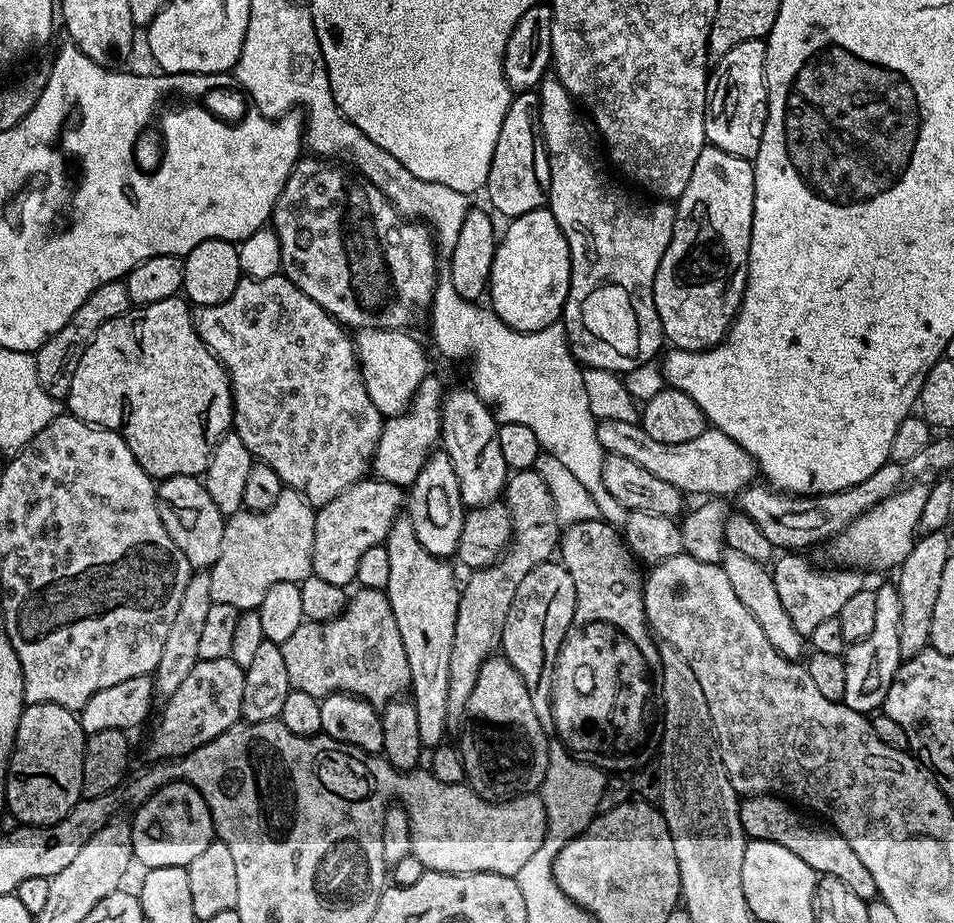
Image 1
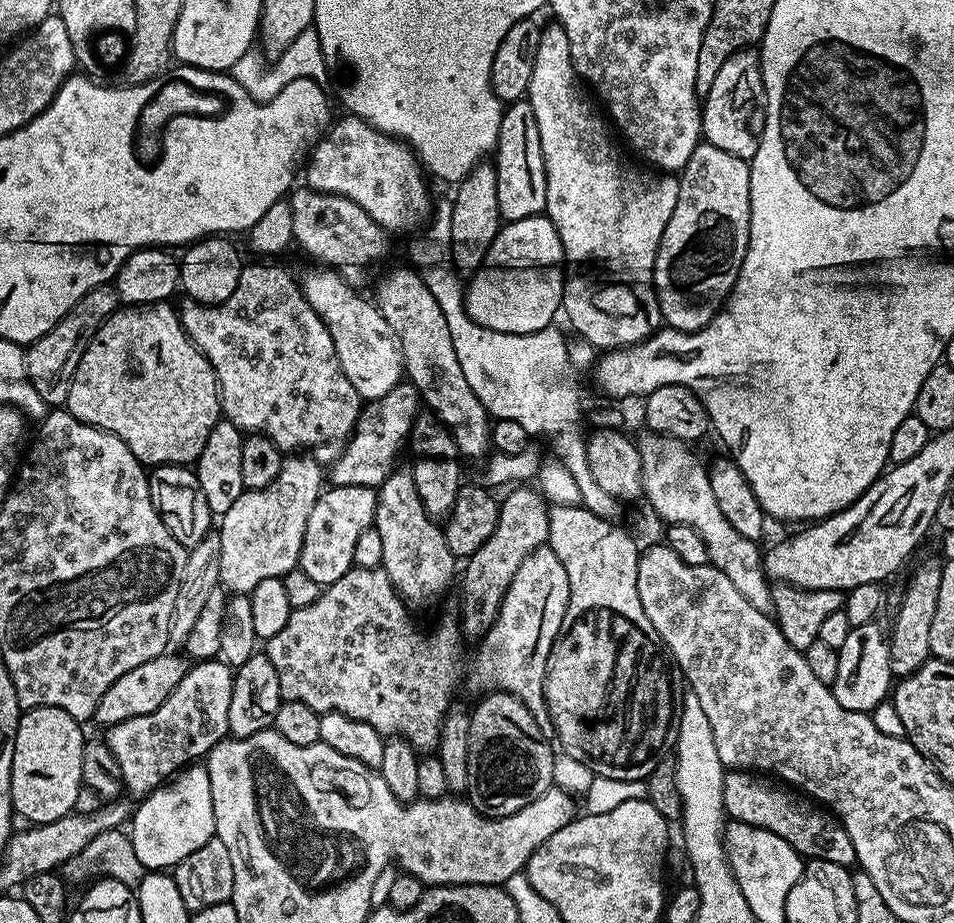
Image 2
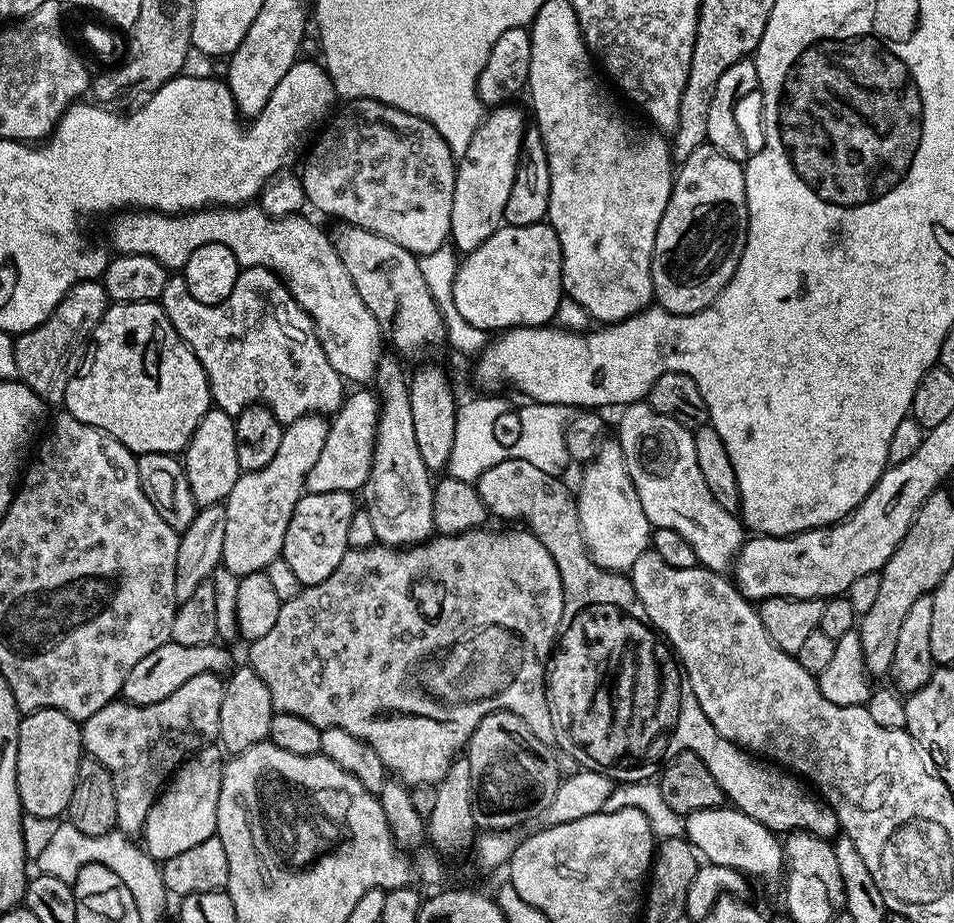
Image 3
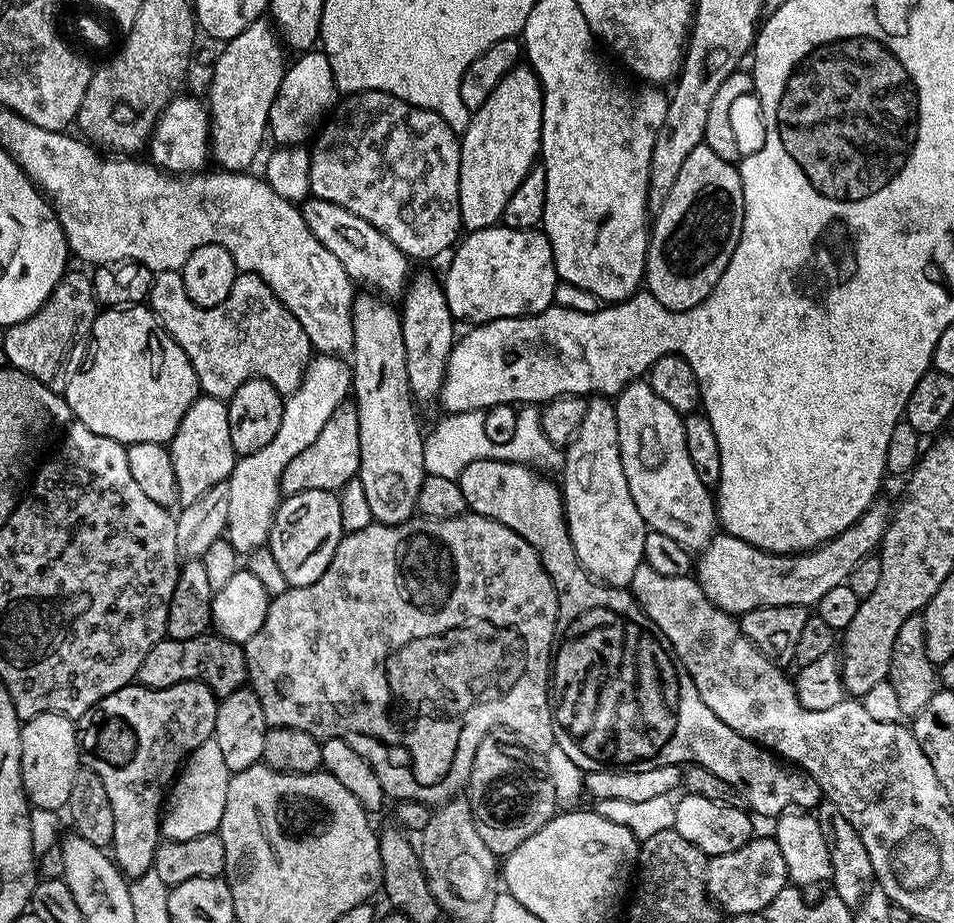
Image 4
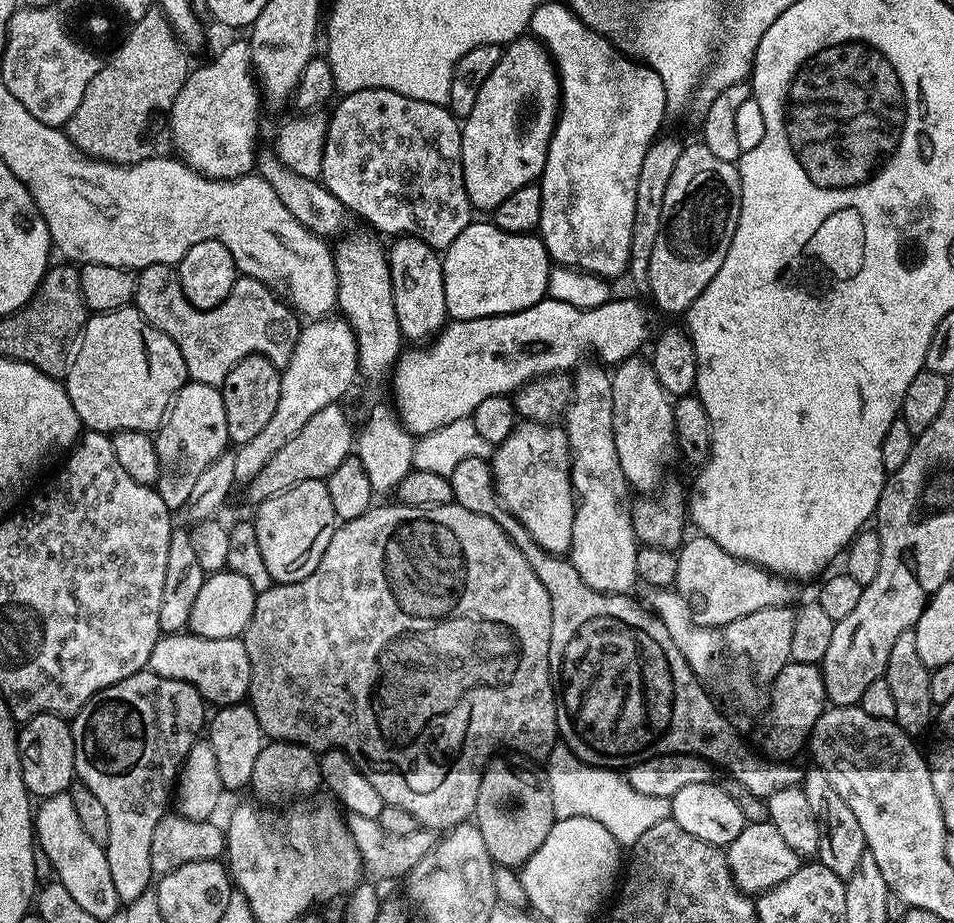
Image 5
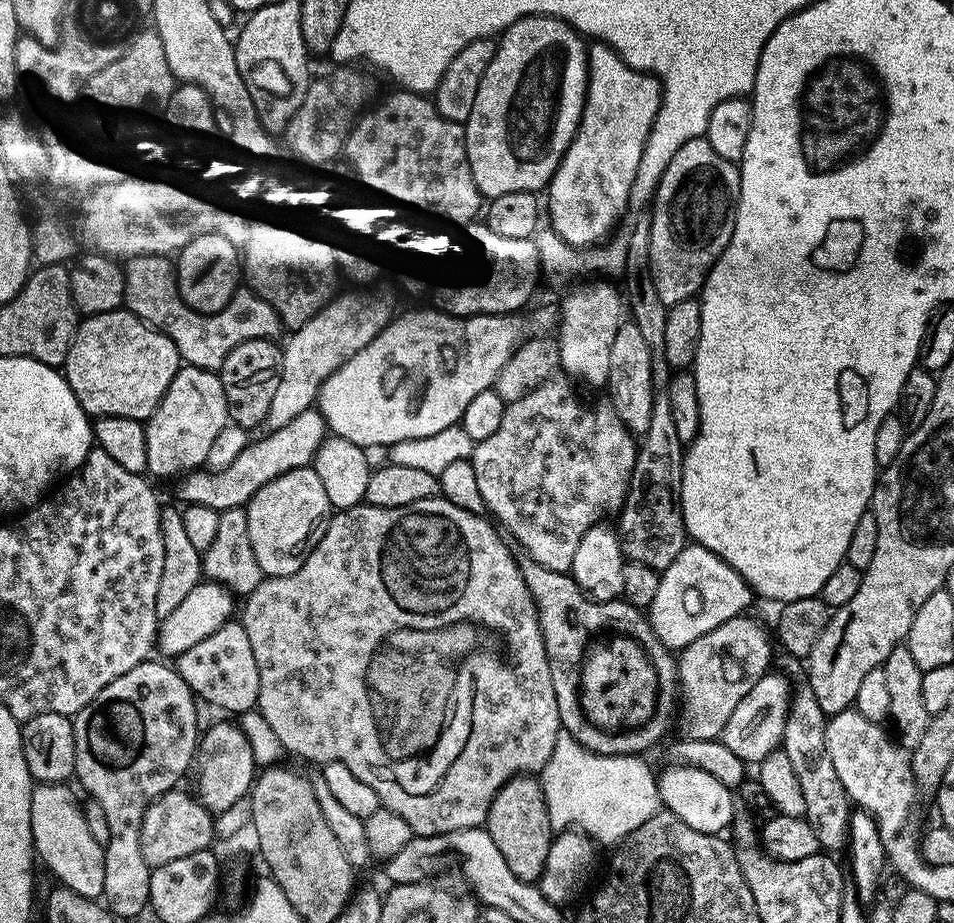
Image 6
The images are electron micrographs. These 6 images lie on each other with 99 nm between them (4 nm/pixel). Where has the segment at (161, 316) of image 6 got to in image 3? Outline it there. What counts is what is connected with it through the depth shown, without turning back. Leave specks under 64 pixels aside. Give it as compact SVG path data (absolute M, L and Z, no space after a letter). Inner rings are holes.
M245 268L241 271L230 298L217 304L203 304L190 294L183 275L169 275L159 304L170 318L170 326L190 346L190 350L202 362L210 386L212 403L226 414L235 418L251 404L268 407L282 425L293 424L298 418L313 414L335 414L344 403L346 381L330 366L326 350L322 350L312 320L301 310L298 302L290 295L287 286L269 268Z

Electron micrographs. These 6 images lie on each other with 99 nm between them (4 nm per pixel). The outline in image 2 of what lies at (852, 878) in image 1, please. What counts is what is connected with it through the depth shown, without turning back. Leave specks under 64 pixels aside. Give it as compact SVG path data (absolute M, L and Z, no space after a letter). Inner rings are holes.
M748 770L729 771L724 778L725 813L737 824L749 824L768 830L770 834L778 834L778 838L782 838L801 857L845 866L856 864L856 851L850 842L850 834L846 834L840 821L827 807L817 806L783 783L771 784L768 780L771 779L767 775L753 774Z

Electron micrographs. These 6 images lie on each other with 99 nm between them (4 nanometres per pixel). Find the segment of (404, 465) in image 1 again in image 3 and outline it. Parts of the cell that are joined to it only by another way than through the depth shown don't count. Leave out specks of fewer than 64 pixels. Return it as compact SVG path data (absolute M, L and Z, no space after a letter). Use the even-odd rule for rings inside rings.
M375 391L352 392L344 397L344 403L331 417L326 446L322 446L322 454L318 454L318 462L310 466L310 474L306 474L304 487L308 492L330 494L331 492L359 493L368 481L370 466L374 458L374 442L380 417L380 401Z

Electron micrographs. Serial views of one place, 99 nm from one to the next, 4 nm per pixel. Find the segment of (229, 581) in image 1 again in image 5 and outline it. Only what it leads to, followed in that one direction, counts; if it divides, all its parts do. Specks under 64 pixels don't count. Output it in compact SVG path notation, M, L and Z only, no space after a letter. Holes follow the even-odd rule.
M316 318L311 322L305 323L300 330L300 337L294 346L294 354L290 362L282 369L280 374L280 393L278 394L278 406L274 410L274 415L256 437L250 438L250 442L239 445L235 449L234 455L234 474L237 481L247 482L253 480L259 472L318 414L318 410L326 410L326 406L343 401L344 395L352 388L352 383L358 380L358 346L352 333L352 328L348 325L347 320L343 318Z

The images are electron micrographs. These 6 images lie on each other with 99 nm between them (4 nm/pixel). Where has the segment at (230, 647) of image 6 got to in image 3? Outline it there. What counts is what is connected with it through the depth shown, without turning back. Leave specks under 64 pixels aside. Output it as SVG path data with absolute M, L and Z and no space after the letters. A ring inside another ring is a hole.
M171 642L158 646L158 650L146 654L130 674L126 674L126 682L122 693L123 699L130 704L153 704L162 702L162 698L170 698L178 686L190 682L190 678L198 678L198 674L214 674L223 677L231 673L234 667L232 656L220 642L213 642L206 646L178 646Z

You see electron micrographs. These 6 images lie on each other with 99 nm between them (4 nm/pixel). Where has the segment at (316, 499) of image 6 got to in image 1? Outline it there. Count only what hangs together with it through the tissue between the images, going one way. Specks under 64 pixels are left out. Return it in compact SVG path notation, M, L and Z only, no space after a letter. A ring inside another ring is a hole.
M365 478L352 484L338 498L319 505L316 508L316 521L314 522L314 546L312 547L312 575L322 578L326 582L334 582L334 586L344 588L351 585L356 579L358 570L358 558L370 550L370 546L384 544L388 538L388 532L392 529L392 523L401 515L406 504L405 489L391 484L385 480Z

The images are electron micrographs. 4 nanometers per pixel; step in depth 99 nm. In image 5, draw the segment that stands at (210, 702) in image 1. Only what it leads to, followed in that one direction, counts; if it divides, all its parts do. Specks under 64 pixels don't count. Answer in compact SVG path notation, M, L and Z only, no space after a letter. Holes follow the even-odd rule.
M145 670L138 674L130 674L130 678L122 678L122 682L114 682L114 686L106 686L106 690L94 694L94 698L90 698L90 702L86 702L86 706L82 706L82 710L71 717L76 780L85 784L102 801L102 806L106 809L106 819L110 825L110 838L107 844L103 845L103 850L106 854L106 862L110 866L110 882L114 882L116 899L121 905L132 904L138 898L142 898L144 892L153 887L154 873L150 866L150 837L154 834L154 826L158 826L158 822L169 811L170 797L173 795L176 781L180 775L180 766L184 763L186 754L190 754L190 746L194 746L205 731L204 708L206 709L206 701L198 690L194 690L194 686L190 686L186 682L178 682L174 678L162 678L158 674Z

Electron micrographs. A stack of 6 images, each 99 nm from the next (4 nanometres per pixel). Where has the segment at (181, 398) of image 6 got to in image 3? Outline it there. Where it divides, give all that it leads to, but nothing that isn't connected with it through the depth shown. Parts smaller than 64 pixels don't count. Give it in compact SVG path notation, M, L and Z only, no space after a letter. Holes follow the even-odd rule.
M215 406L209 408L182 453L186 478L190 482L190 494L194 494L194 502L200 508L224 504L230 490L234 490L234 482L238 482L242 475L238 466L238 450L234 450L235 425L235 419L230 414Z

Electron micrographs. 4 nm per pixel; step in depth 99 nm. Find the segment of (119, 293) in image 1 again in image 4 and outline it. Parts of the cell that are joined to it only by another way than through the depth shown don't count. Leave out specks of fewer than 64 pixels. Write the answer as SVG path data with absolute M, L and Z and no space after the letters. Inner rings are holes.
M65 271L46 302L30 318L7 325L4 332L4 356L9 365L25 372L50 390L63 394L70 378L79 372L90 351L92 327L98 315L98 301L86 271Z

